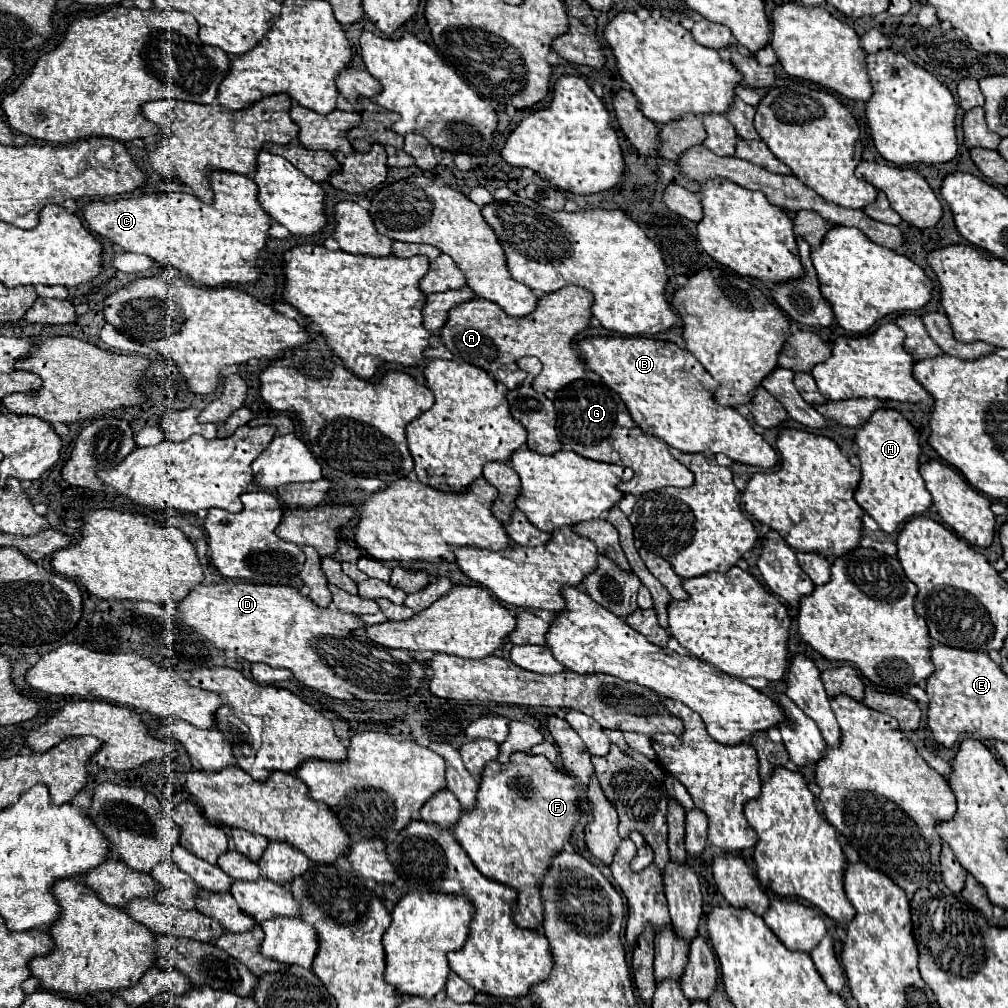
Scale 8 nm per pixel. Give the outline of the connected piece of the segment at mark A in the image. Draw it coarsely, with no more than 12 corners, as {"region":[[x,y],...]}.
{"region":[[566,286],[512,318],[474,298],[450,312],[442,344],[458,360],[534,390],[586,376],[574,338],[594,296]]}

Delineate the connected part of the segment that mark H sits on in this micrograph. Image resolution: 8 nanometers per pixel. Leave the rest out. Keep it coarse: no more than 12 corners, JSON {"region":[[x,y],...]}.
{"region":[[898,410],[856,432],[860,508],[892,534],[932,496]]}

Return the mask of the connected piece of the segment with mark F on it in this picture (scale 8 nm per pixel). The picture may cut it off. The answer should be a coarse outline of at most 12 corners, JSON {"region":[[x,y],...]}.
{"region":[[544,756],[492,762],[452,834],[542,924],[536,884],[580,820]]}

